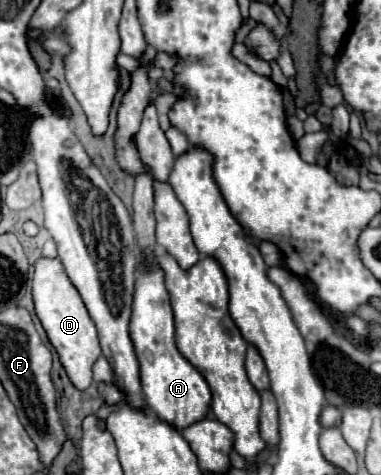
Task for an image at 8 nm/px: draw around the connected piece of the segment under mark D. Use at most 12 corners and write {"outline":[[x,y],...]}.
{"outline":[[40,258],[36,316],[78,390],[102,354],[60,260]]}

